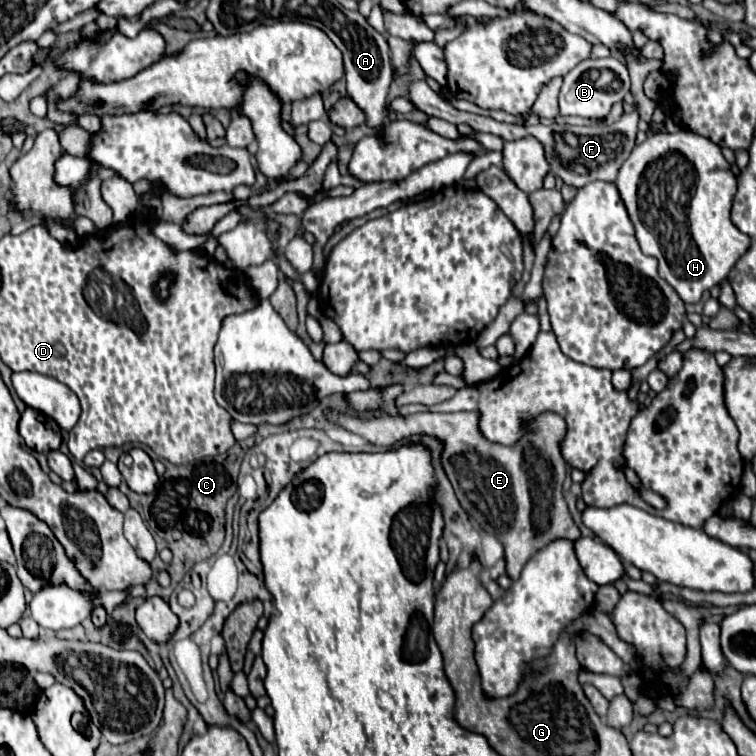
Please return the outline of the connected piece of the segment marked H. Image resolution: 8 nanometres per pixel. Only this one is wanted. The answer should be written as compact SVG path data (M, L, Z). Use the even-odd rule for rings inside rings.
M680 130L676 134L648 134L646 142L638 144L630 158L622 164L616 178L618 192L628 210L628 216L636 228L636 240L646 256L658 258L660 276L676 290L684 303L700 300L704 290L710 290L720 280L728 276L736 260L750 248L750 238L742 234L730 220L732 198L736 194L736 176L730 164L722 156L720 148L690 130ZM660 200L668 200L660 218Z

